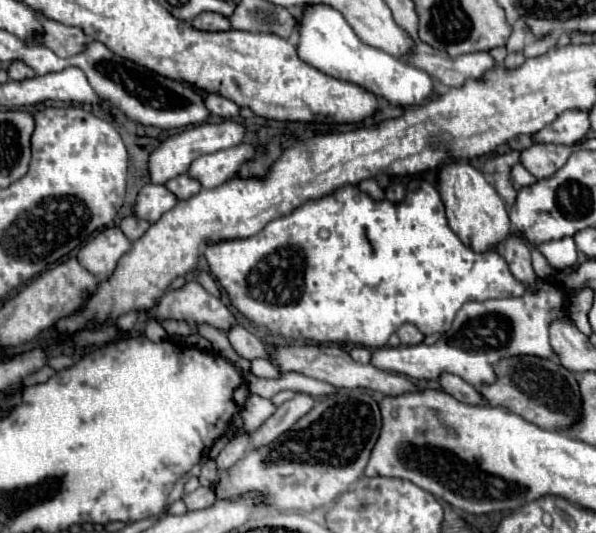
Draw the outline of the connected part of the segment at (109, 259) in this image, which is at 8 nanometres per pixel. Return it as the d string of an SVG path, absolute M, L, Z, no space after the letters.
M120 227L102 229L92 241L88 241L78 251L78 261L86 267L98 281L112 277L118 259L128 253L132 243L120 231Z

